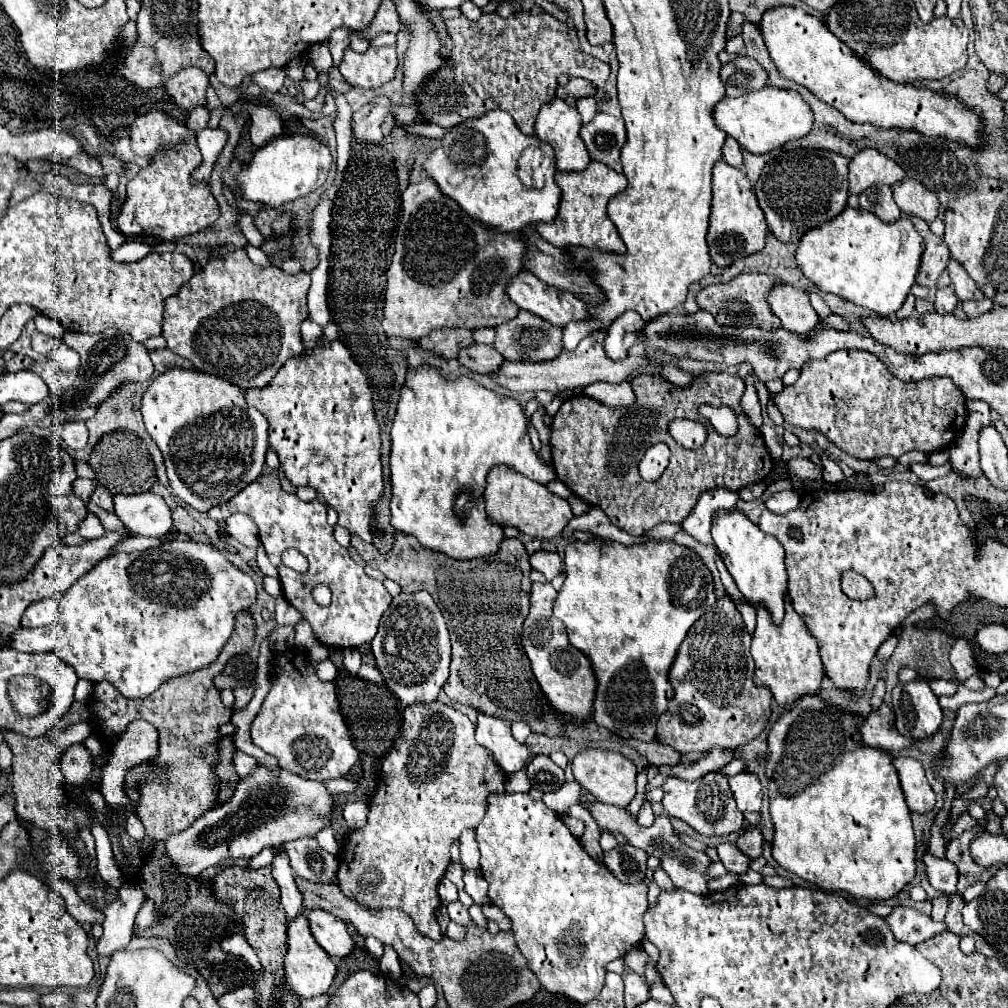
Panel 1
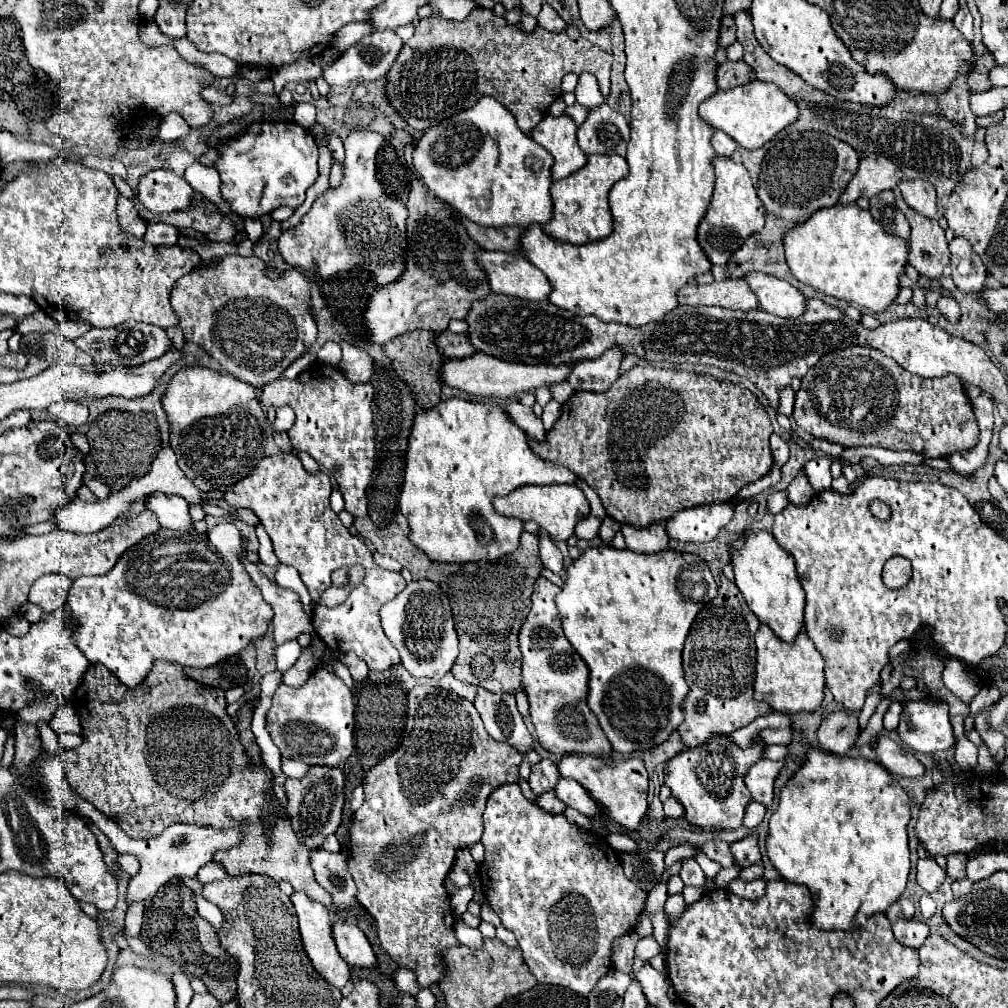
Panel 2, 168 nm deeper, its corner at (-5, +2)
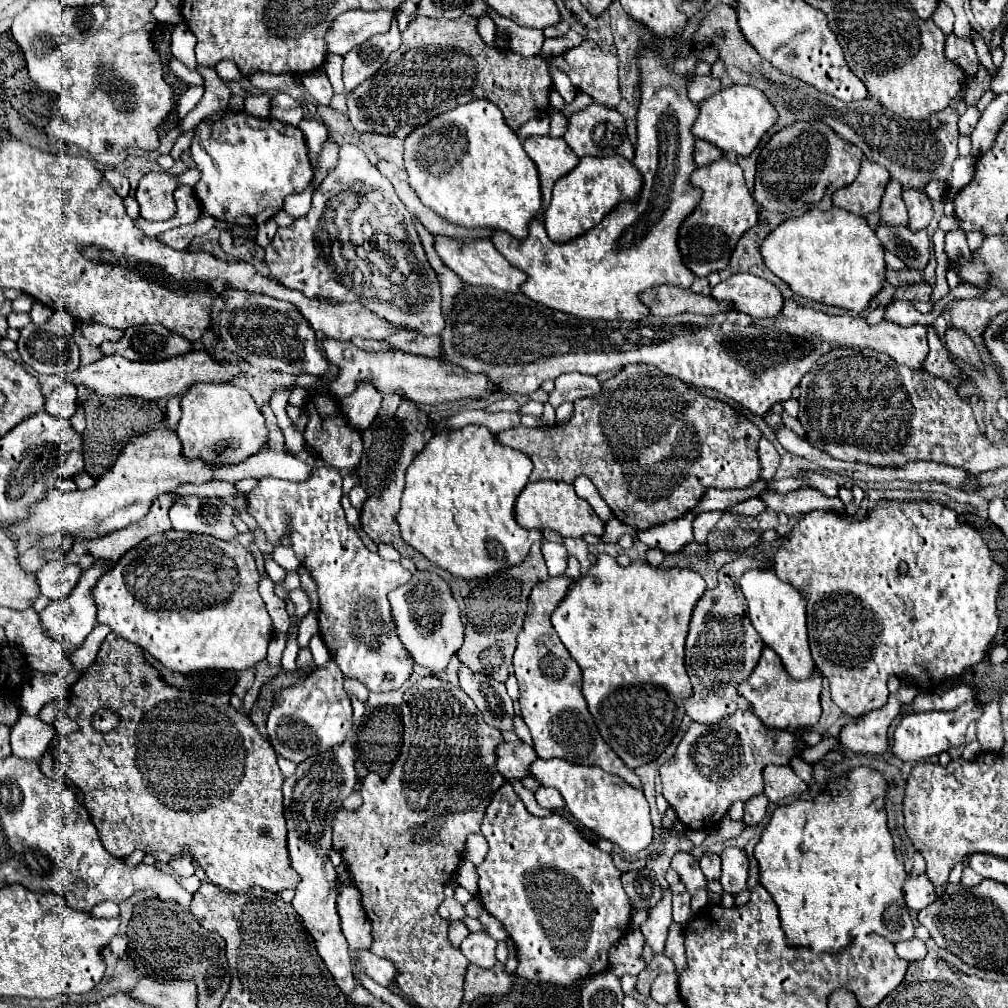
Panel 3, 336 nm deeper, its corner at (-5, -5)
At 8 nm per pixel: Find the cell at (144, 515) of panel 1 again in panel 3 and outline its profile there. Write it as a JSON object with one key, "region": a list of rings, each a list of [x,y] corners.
{"region":[[[183,497],[171,507],[169,517],[173,529],[189,533],[207,533],[223,541],[235,539],[239,533],[233,527],[235,509],[219,497]]]}

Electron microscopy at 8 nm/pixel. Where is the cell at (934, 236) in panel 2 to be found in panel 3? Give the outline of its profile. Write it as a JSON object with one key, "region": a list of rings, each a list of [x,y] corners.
{"region":[[[891,177],[889,183],[885,185],[885,193],[881,199],[881,223],[883,225],[897,225],[897,223],[907,223],[907,211],[905,211],[905,203],[901,199],[901,185]]]}

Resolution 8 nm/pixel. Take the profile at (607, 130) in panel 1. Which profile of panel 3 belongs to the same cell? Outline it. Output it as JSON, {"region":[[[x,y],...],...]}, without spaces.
{"region":[[[591,103],[589,107],[569,115],[569,125],[567,125],[567,131],[563,135],[563,139],[567,141],[567,145],[579,155],[579,157],[585,157],[585,155],[593,155],[593,157],[609,157],[609,155],[623,155],[625,159],[633,159],[633,145],[627,137],[627,131],[625,131],[625,121],[623,117],[615,111],[615,109],[609,109],[605,105],[599,105],[599,103]]]}

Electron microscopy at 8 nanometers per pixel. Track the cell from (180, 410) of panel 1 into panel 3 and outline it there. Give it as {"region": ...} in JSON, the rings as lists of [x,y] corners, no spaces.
{"region":[[[203,383],[191,387],[181,399],[181,411],[177,435],[183,443],[183,453],[189,455],[189,459],[201,457],[215,465],[239,463],[261,451],[263,439],[267,439],[265,417],[257,409],[253,397],[249,391],[231,383]]]}

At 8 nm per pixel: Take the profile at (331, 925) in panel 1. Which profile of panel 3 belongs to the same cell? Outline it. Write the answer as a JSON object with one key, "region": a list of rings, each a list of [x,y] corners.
{"region":[[[357,951],[357,965],[359,969],[369,975],[375,983],[389,987],[391,983],[395,983],[395,975],[397,975],[397,967],[395,963],[391,963],[389,959],[381,959],[377,955],[373,955],[371,951]]]}

